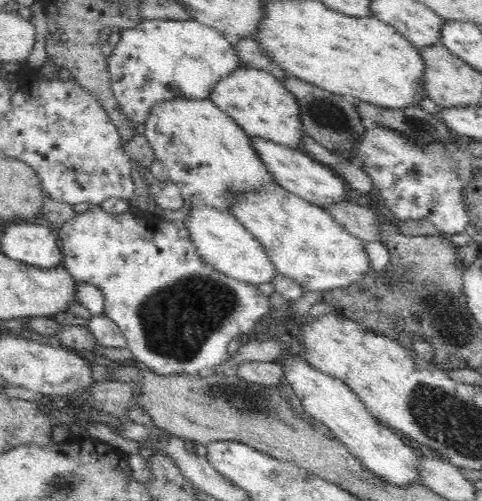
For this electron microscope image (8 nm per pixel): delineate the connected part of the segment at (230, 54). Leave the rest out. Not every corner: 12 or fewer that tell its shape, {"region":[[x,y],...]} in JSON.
{"region":[[196,20],[119,32],[109,86],[136,124],[180,97],[209,99],[241,66]]}

